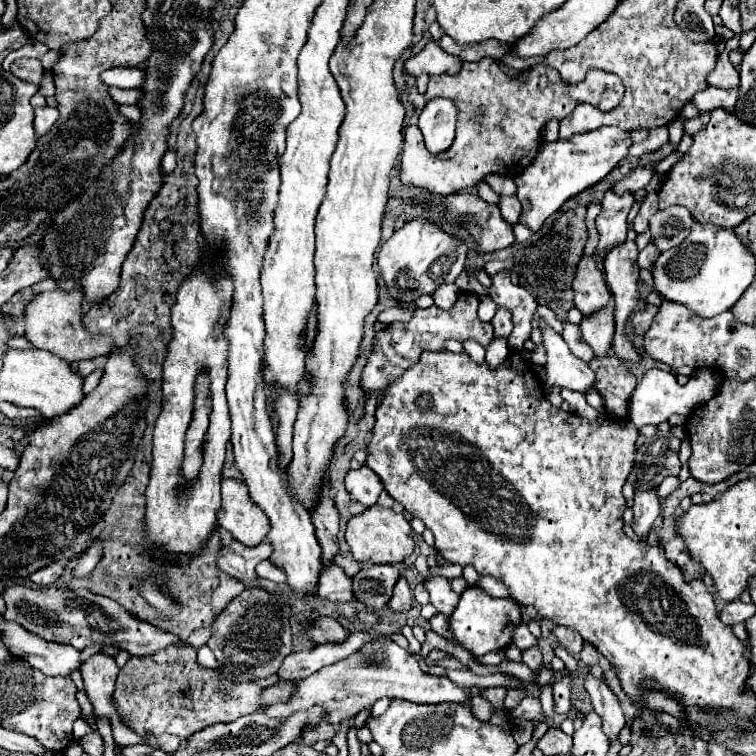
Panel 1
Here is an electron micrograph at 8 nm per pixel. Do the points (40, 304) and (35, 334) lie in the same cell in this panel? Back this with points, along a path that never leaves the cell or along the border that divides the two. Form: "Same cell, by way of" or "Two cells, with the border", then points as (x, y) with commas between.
Same cell, by way of (36, 319)

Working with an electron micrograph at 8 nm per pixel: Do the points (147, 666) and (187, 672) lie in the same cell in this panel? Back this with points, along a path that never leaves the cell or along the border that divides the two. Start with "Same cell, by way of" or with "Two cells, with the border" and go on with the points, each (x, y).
Same cell, by way of (180, 678)

